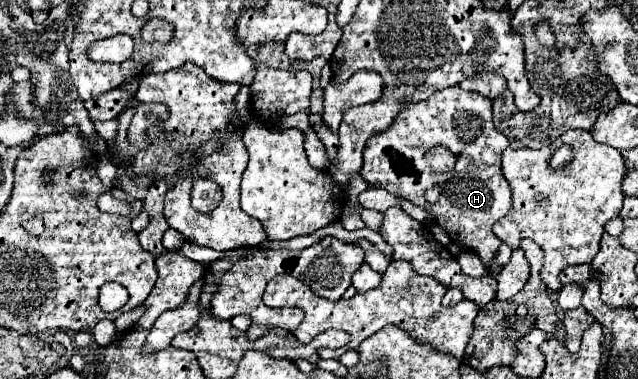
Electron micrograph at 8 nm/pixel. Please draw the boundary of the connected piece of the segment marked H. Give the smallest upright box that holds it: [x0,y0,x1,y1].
[361,86,511,268]

